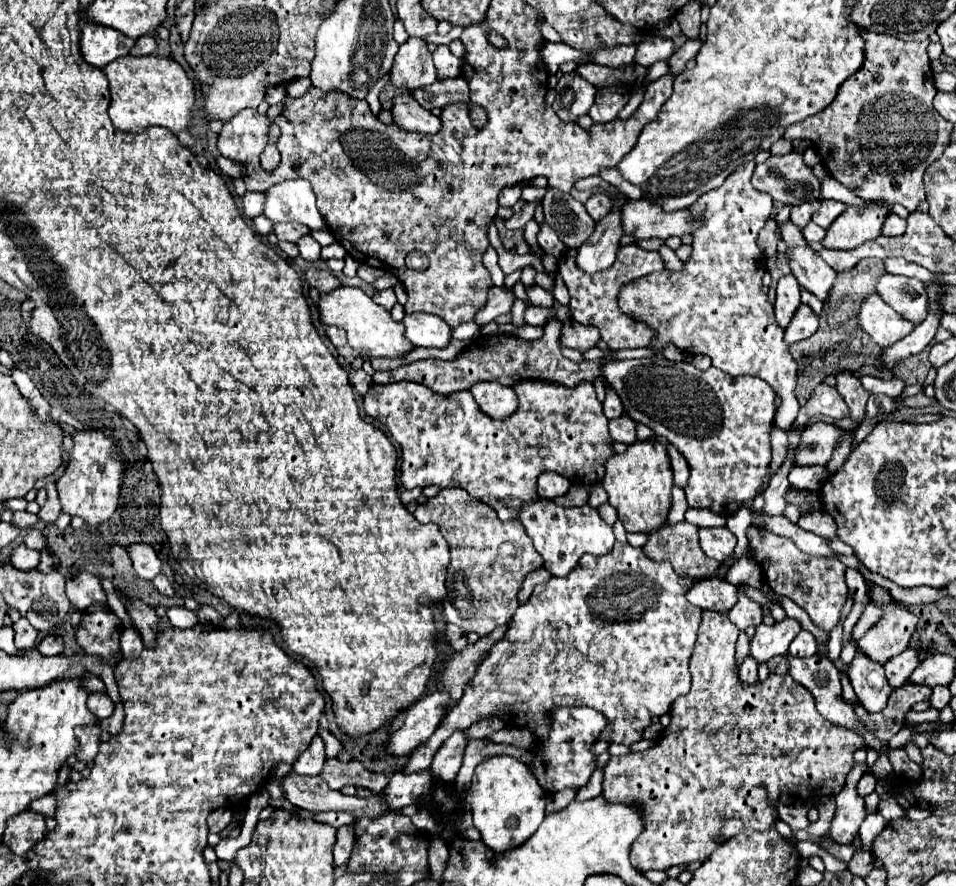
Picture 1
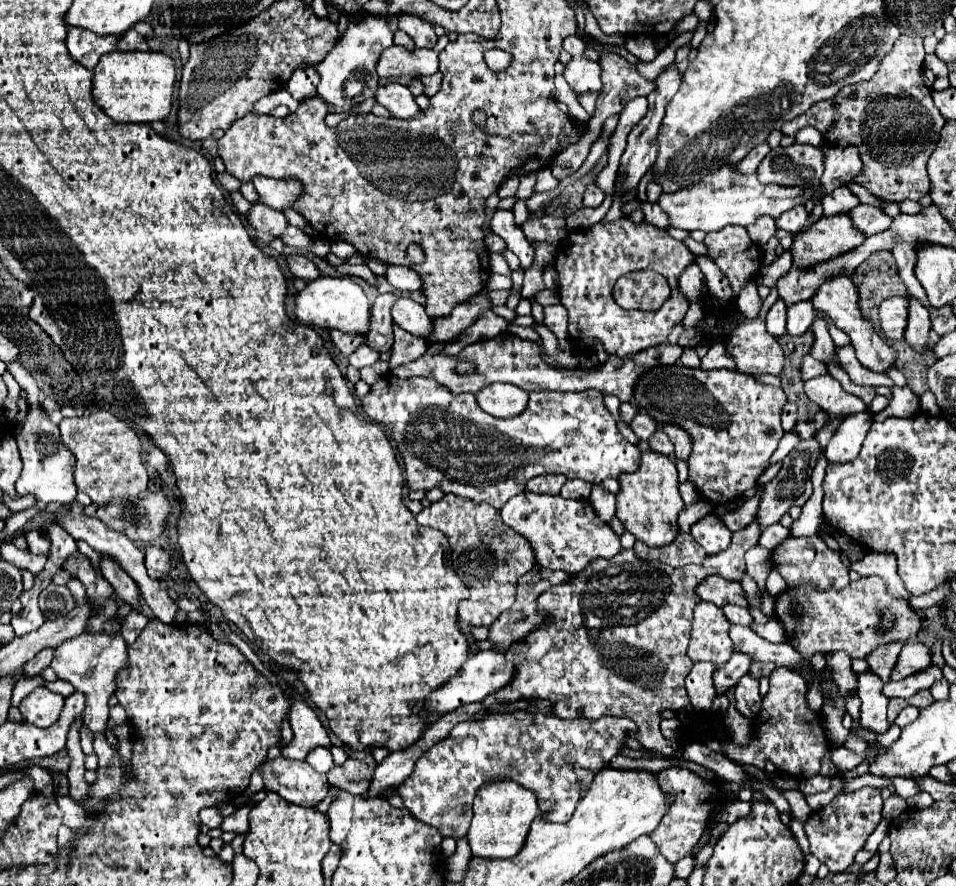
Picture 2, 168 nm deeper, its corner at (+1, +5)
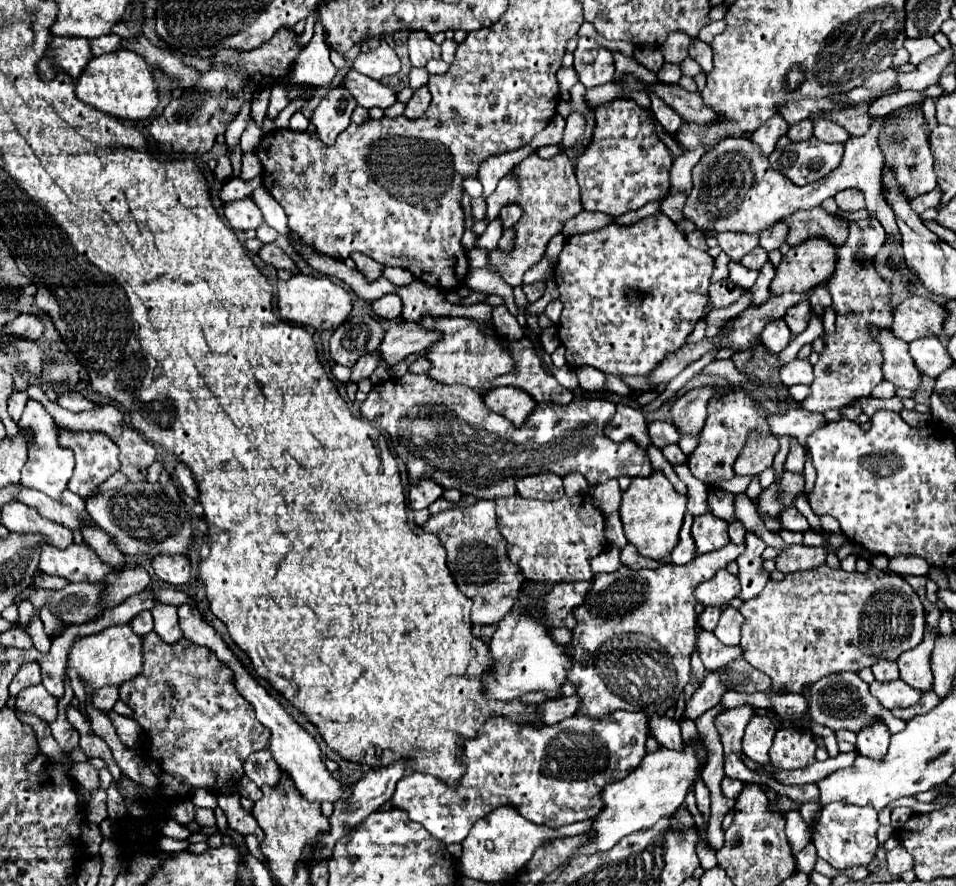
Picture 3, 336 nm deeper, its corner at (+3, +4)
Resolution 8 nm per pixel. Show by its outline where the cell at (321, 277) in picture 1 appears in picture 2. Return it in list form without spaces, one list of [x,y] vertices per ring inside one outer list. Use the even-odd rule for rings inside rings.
[[[294,253],[294,255],[284,255],[284,257],[286,257],[288,269],[292,271],[294,277],[300,277],[304,281],[314,281],[314,277],[320,277],[316,265],[310,259],[306,259],[304,255]]]

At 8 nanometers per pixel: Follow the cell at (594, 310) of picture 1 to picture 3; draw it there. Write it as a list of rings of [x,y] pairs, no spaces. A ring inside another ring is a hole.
[[[662,212],[630,226],[610,224],[594,232],[574,234],[566,240],[554,266],[554,278],[564,304],[558,322],[558,336],[566,346],[566,362],[570,366],[592,366],[616,376],[648,374],[648,370],[652,370],[668,350],[676,350],[684,344],[684,338],[702,318],[708,304],[708,278],[712,276],[712,270],[714,258],[704,250],[692,248],[684,240],[684,234],[678,232],[674,222]],[[626,286],[636,286],[646,296],[636,304],[628,304],[624,298]]]

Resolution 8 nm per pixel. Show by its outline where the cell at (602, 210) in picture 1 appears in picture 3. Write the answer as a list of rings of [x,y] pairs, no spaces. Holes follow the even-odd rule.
[[[612,100],[594,112],[596,130],[592,144],[578,158],[576,168],[584,210],[620,216],[628,210],[642,208],[650,200],[664,198],[670,186],[668,174],[672,156],[658,138],[650,112],[642,110],[634,100]]]

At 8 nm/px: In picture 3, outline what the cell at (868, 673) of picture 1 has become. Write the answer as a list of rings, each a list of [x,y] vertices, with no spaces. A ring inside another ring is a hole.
[[[872,718],[868,726],[864,726],[858,732],[858,752],[862,756],[872,756],[872,758],[882,758],[888,750],[890,742],[890,732],[888,726],[884,726],[882,718]]]

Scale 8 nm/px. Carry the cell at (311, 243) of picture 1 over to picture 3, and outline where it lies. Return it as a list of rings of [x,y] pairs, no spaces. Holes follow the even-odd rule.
[[[264,224],[264,226],[260,226],[260,230],[256,230],[256,236],[262,244],[272,244],[278,238],[278,232],[274,228],[270,228],[268,224]]]

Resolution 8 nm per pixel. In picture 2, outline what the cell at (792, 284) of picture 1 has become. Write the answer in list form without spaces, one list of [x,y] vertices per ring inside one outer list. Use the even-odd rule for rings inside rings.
[[[776,301],[766,317],[766,329],[774,337],[786,335],[786,305],[784,301]]]

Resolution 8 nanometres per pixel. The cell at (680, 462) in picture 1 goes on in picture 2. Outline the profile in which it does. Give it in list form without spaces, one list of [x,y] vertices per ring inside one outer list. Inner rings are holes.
[[[662,425],[662,431],[666,431],[666,435],[672,439],[674,449],[676,449],[676,457],[678,459],[688,459],[690,449],[692,449],[692,437],[690,437],[690,433],[686,433],[678,425]]]

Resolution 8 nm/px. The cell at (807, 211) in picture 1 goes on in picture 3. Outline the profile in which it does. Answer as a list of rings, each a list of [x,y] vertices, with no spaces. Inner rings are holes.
[[[780,220],[776,222],[776,226],[770,226],[764,232],[760,232],[760,246],[768,252],[774,248],[780,248],[786,242],[786,234],[788,234],[788,224]]]

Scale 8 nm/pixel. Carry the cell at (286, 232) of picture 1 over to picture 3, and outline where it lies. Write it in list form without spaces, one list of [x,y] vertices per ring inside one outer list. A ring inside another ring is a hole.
[[[246,196],[244,200],[236,200],[232,204],[226,204],[226,218],[234,230],[248,232],[258,230],[258,226],[264,222],[264,216],[260,208]]]

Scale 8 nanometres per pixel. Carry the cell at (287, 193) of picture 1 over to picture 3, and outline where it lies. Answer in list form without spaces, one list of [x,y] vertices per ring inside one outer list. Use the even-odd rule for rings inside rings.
[[[246,152],[242,158],[242,178],[254,178],[260,176],[260,162],[254,152]]]

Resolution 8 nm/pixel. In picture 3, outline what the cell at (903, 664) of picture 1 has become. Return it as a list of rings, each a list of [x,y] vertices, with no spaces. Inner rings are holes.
[[[926,627],[924,640],[920,642],[920,646],[900,654],[900,658],[896,660],[900,666],[900,678],[922,690],[928,692],[932,686],[932,672],[930,672],[930,654],[932,654],[932,646],[934,646],[934,638],[939,635],[939,629],[931,629]]]

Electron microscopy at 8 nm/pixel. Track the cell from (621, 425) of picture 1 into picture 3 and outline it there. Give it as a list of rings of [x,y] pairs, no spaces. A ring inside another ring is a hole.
[[[648,422],[648,434],[650,434],[650,442],[658,448],[666,446],[666,444],[674,444],[680,438],[680,432],[670,424],[670,422]]]

